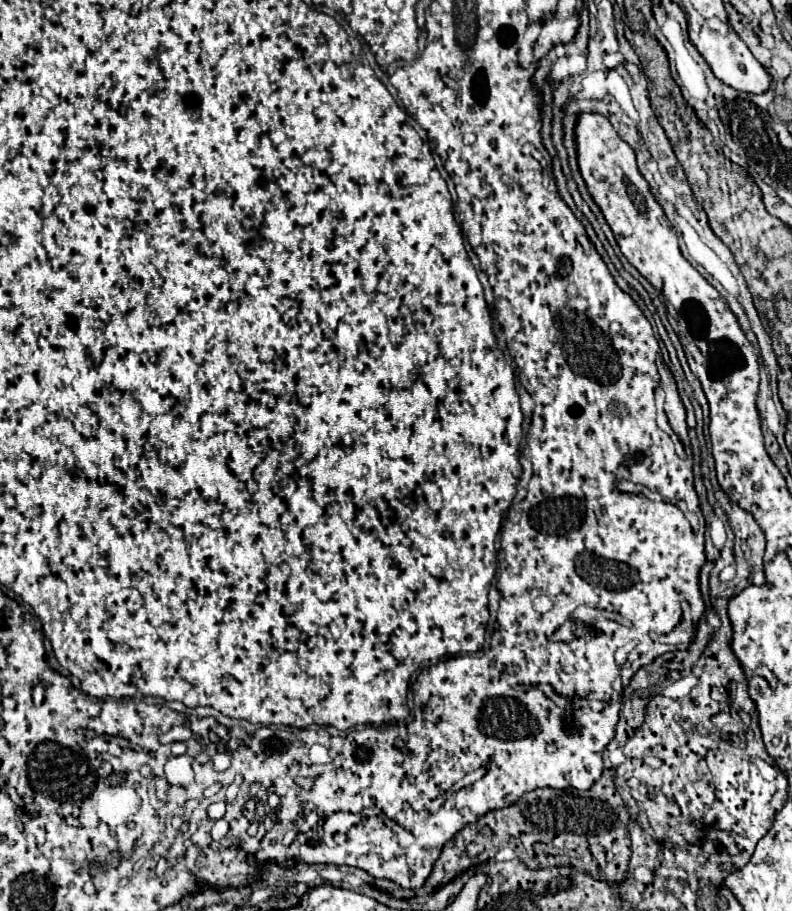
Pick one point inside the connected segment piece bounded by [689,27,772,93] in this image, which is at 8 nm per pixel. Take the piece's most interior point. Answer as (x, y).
(730, 60)

